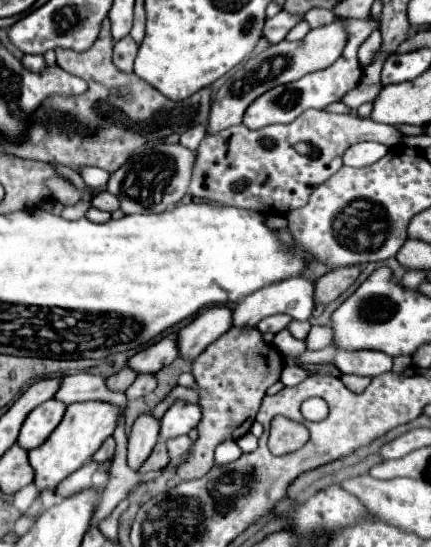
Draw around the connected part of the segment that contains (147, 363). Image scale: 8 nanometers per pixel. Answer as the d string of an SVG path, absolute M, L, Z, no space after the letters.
M175 333L165 335L161 341L149 345L147 349L143 349L135 357L131 357L129 367L135 369L137 373L157 373L163 367L171 365L179 355L179 347L177 347L175 339L177 339Z

